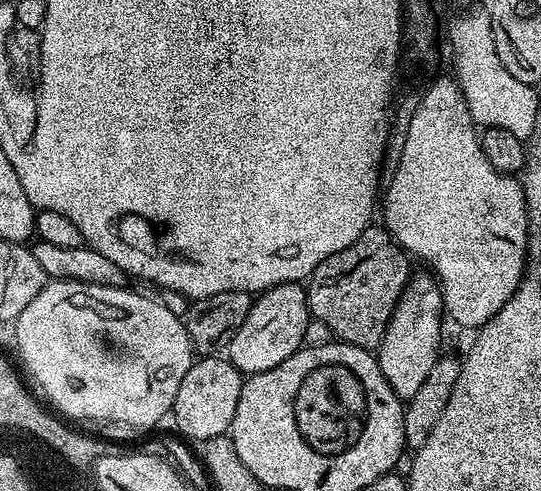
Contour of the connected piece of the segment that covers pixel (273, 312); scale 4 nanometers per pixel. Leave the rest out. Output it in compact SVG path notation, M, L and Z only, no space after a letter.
M300 283L280 284L260 293L254 299L247 314L247 322L239 326L235 338L231 338L227 349L229 359L242 374L252 374L271 370L279 366L298 348L305 344L305 331L309 315L309 298L306 289Z

